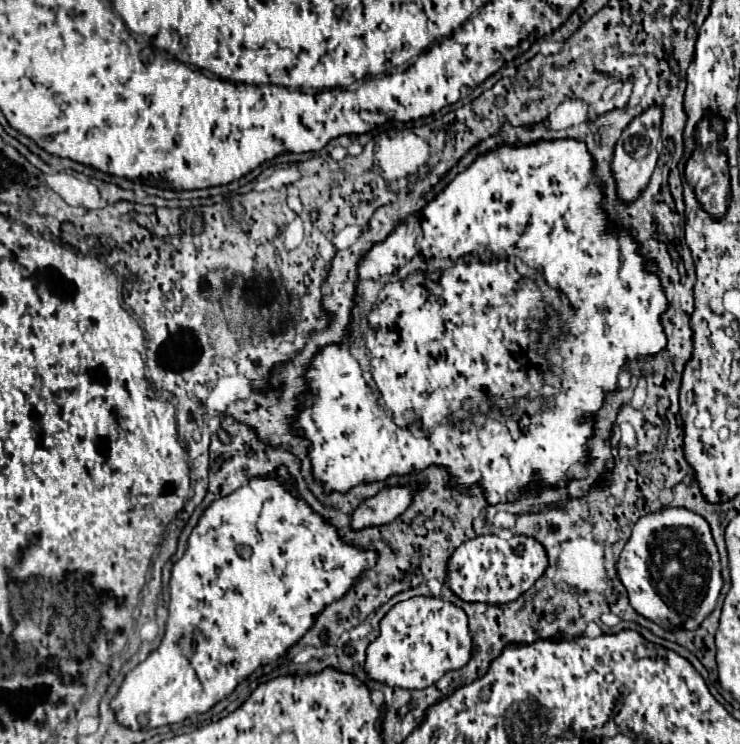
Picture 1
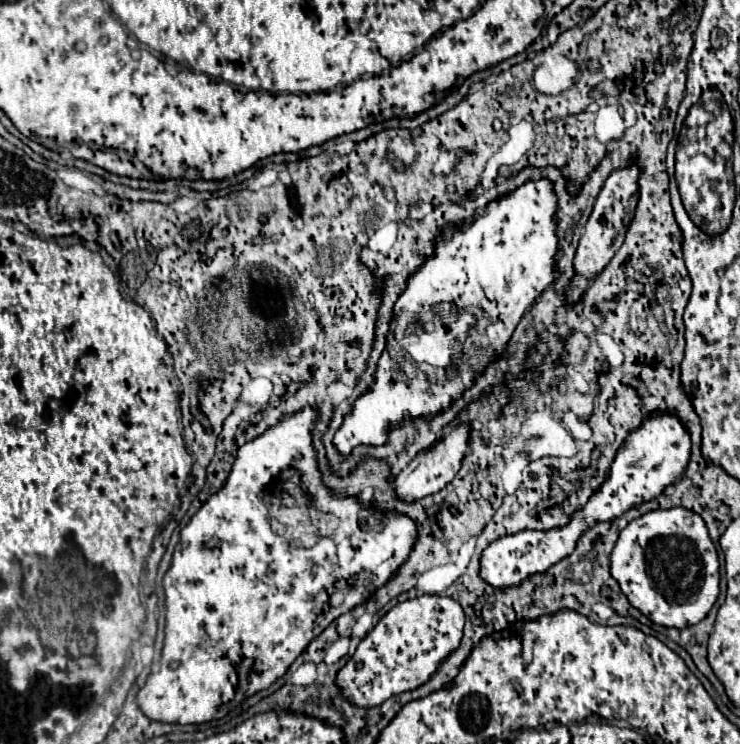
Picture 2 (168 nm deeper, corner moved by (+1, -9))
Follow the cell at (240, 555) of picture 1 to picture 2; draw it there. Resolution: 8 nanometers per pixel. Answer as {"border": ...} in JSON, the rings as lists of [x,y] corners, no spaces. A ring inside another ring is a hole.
{"border":[[[305,407],[303,411],[283,419],[277,427],[271,427],[269,431],[265,431],[265,435],[253,439],[253,443],[245,443],[243,447],[239,447],[237,451],[237,459],[233,463],[233,469],[231,469],[231,475],[227,477],[227,483],[225,487],[215,493],[195,515],[193,519],[189,521],[187,527],[181,529],[181,541],[179,545],[175,547],[175,553],[173,553],[173,563],[163,579],[163,587],[165,587],[165,597],[167,597],[167,627],[165,627],[165,647],[163,647],[163,657],[161,657],[161,663],[159,663],[159,669],[155,673],[151,673],[145,681],[145,685],[137,691],[137,705],[141,709],[143,715],[147,715],[151,721],[159,721],[159,723],[179,723],[179,725],[189,725],[189,723],[205,723],[205,721],[211,721],[211,719],[221,719],[225,717],[235,705],[239,705],[245,697],[261,691],[261,689],[267,689],[273,681],[277,681],[279,677],[283,677],[289,669],[289,665],[303,653],[303,649],[313,641],[315,637],[315,625],[317,625],[317,617],[327,613],[329,611],[329,597],[339,591],[341,587],[347,587],[347,593],[345,593],[345,599],[339,607],[335,607],[335,617],[343,615],[345,611],[353,609],[357,603],[363,603],[365,599],[369,599],[369,595],[373,595],[373,591],[381,585],[385,585],[393,573],[397,571],[397,567],[401,567],[401,563],[405,563],[411,547],[413,547],[413,535],[417,535],[417,527],[413,527],[413,521],[405,515],[381,515],[377,511],[373,511],[367,503],[359,501],[359,499],[337,499],[331,495],[329,489],[323,487],[321,483],[321,477],[319,477],[319,471],[315,467],[315,453],[313,453],[313,447],[311,447],[311,429],[313,429],[313,419],[315,419],[315,411],[311,407]],[[287,467],[293,467],[299,471],[301,475],[301,485],[305,489],[305,493],[313,499],[315,507],[321,511],[321,513],[329,513],[329,515],[335,515],[339,525],[337,529],[329,535],[329,537],[323,537],[321,541],[317,541],[313,547],[295,547],[291,545],[285,537],[279,537],[277,533],[273,533],[271,529],[271,521],[269,521],[269,507],[263,503],[263,499],[259,497],[261,491],[265,491],[267,485],[271,485],[279,473],[283,473]]]}

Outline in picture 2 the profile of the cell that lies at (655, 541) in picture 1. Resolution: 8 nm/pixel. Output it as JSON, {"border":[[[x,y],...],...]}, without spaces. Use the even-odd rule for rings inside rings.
{"border":[[[685,509],[649,511],[631,521],[611,553],[611,575],[629,603],[655,625],[685,629],[707,617],[719,597],[719,561],[703,519]]]}

